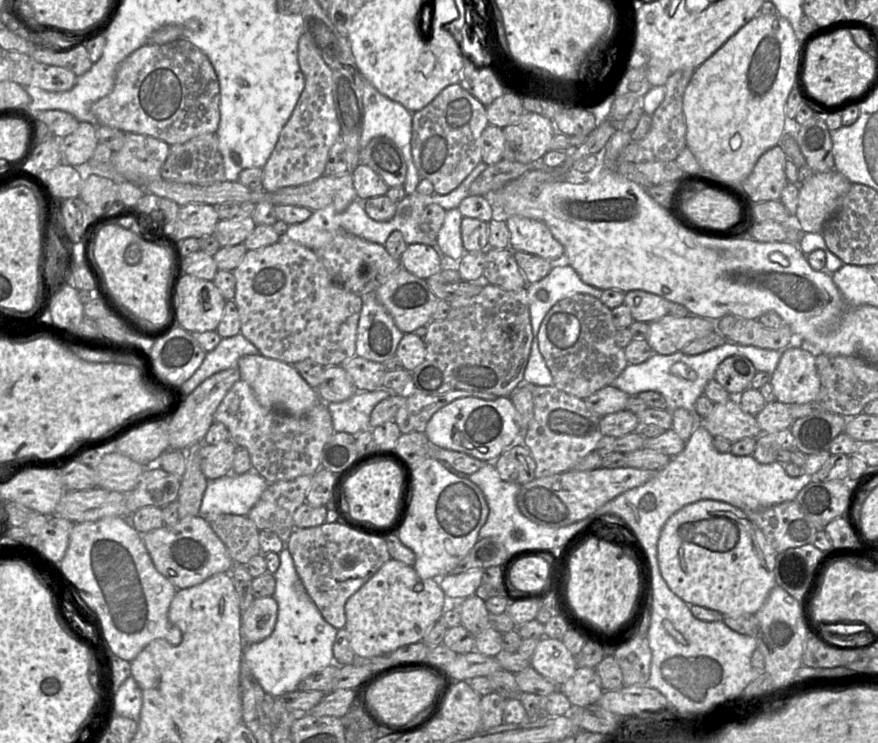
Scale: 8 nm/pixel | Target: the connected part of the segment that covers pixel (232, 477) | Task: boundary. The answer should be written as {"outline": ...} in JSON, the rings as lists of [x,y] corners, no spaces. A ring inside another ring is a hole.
{"outline":[[[255,470],[243,474],[230,473],[219,479],[210,480],[205,490],[199,510],[199,516],[209,514],[235,514],[247,516],[259,500],[268,482]]]}

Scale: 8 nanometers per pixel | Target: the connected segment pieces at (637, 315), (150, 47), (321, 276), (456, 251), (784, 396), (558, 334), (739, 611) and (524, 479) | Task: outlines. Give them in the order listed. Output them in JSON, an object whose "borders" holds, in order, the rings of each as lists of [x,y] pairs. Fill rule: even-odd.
{"borders":[[[[633,290],[625,293],[624,303],[634,321],[651,323],[669,314],[669,301],[653,293]]],[[[189,40],[146,43],[116,69],[113,90],[91,105],[97,125],[160,139],[169,145],[216,133],[220,123],[220,85],[209,58]]],[[[278,241],[273,245],[255,250],[248,250],[240,264],[232,271],[236,279],[236,291],[234,301],[237,305],[240,321],[241,334],[243,334],[265,357],[280,360],[294,365],[297,362],[310,359],[323,367],[340,366],[347,360],[356,356],[357,329],[364,297],[347,292],[337,286],[331,279],[327,269],[322,263],[316,251],[296,242],[284,243]]],[[[458,207],[446,210],[443,225],[436,238],[436,243],[444,255],[459,261],[463,254],[468,252],[465,251],[461,235],[463,217]]],[[[800,341],[782,351],[770,380],[776,401],[789,405],[817,400],[821,383],[815,359],[816,352]]],[[[575,294],[557,302],[544,317],[538,333],[539,350],[552,375],[553,385],[583,400],[603,387],[612,385],[629,364],[624,349],[616,344],[617,331],[611,309],[594,296]]],[[[699,500],[674,513],[663,526],[657,560],[669,589],[688,605],[738,617],[754,614],[775,583],[778,553],[741,509],[716,500]]],[[[520,441],[506,449],[494,465],[506,482],[524,485],[535,479],[536,463],[529,449]]]]}

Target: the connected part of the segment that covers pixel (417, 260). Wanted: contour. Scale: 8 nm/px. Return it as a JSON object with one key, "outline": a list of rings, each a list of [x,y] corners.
{"outline":[[[427,244],[408,245],[400,262],[408,272],[425,280],[441,272],[440,256],[433,246]]]}

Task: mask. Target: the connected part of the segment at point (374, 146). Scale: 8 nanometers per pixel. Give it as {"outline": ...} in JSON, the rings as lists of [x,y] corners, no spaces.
{"outline":[[[379,136],[371,139],[368,145],[360,150],[359,162],[372,168],[390,188],[402,186],[405,182],[407,165],[403,153],[395,142],[387,137]]]}

